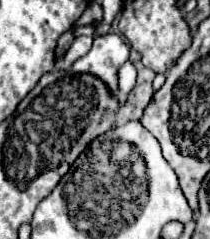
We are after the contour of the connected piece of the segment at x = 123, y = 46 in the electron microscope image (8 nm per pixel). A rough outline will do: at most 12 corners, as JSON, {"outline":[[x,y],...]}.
{"outline":[[117,34],[95,36],[73,72],[93,74],[119,98],[117,74],[129,44]]}

